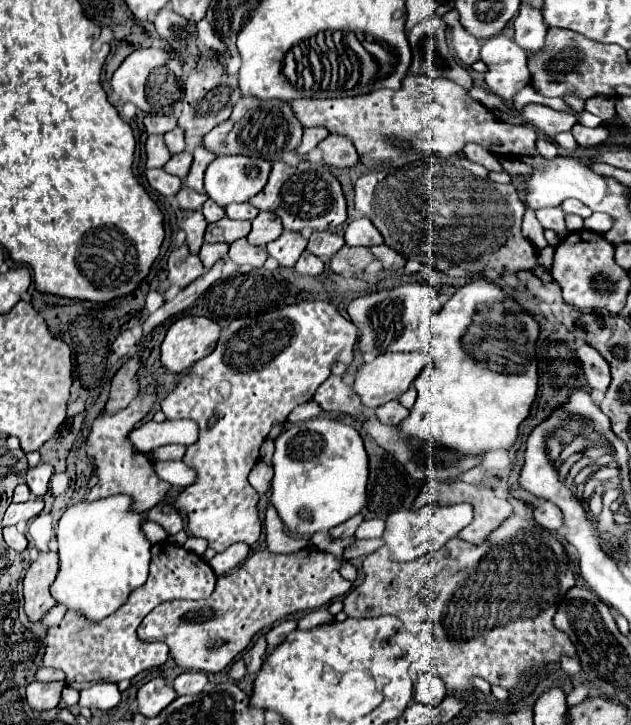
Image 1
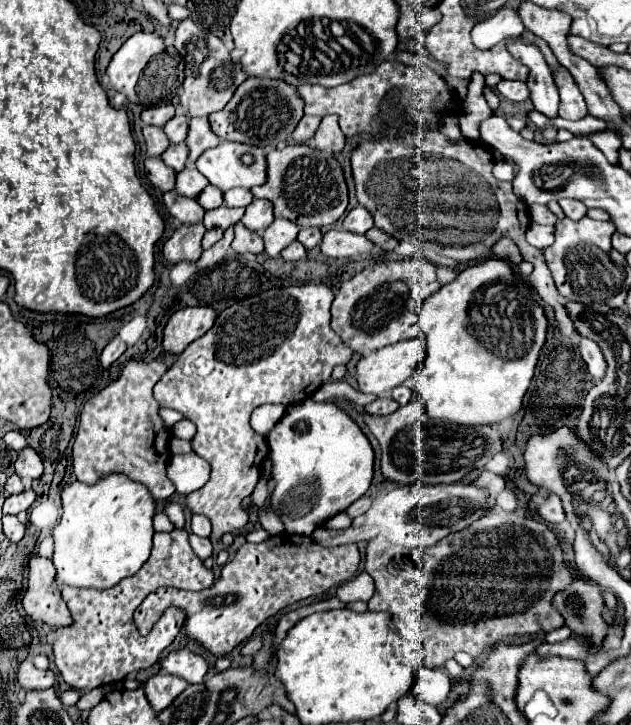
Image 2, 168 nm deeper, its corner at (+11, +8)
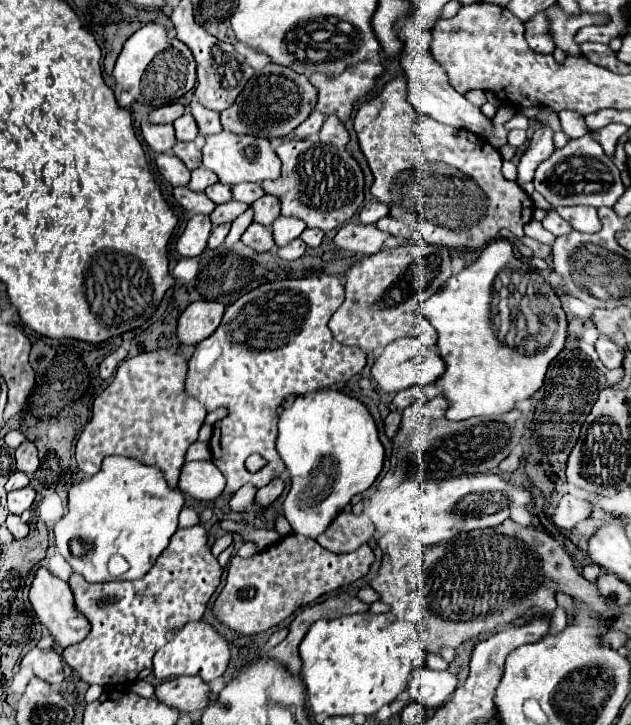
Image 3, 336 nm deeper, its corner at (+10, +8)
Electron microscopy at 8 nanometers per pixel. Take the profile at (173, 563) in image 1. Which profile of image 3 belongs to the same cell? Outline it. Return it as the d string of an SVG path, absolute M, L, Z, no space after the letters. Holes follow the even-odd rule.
M195 525L189 529L177 529L173 533L173 539L169 541L169 547L163 551L163 555L157 557L155 567L137 581L107 581L107 583L87 583L81 579L81 575L71 575L69 587L75 595L77 611L83 611L83 615L89 619L91 631L89 635L75 645L69 645L63 649L61 657L63 661L79 675L81 681L89 685L123 685L133 683L143 669L151 669L153 655L173 637L177 629L181 629L187 621L199 621L209 597L217 589L221 581L221 567L217 559L211 555L211 549L207 547L207 531L203 525Z

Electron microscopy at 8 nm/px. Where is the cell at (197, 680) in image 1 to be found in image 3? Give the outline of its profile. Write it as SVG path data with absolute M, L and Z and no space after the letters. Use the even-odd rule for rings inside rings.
M191 621L183 629L179 629L173 635L173 639L155 653L153 673L161 681L179 677L179 675L199 675L201 679L205 679L205 683L211 683L213 679L223 675L223 671L227 669L227 663L229 663L227 641L219 637L219 633L211 625L203 621Z

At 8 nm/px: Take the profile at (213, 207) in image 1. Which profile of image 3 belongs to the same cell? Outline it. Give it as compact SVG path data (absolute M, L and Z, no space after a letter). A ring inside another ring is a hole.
M215 183L215 185L211 185L211 187L205 189L205 195L207 195L215 205L221 205L221 203L231 201L231 187L229 187L229 185L223 185L223 183Z

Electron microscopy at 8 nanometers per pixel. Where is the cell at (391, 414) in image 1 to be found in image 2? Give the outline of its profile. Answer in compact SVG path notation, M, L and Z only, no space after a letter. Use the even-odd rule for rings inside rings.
M384 397L384 399L378 399L378 401L374 401L374 403L370 403L368 407L366 407L366 411L368 411L368 415L390 415L390 413L394 413L398 409L398 403L394 401L394 399L388 399L388 397Z

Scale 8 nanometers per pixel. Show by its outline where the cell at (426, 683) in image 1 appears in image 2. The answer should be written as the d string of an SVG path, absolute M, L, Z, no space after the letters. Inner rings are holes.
M420 667L414 679L412 693L428 705L440 705L450 693L450 677L442 669Z

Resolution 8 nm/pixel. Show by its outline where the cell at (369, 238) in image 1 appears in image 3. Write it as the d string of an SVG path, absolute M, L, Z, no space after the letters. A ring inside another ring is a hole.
M373 199L373 201L369 201L369 203L361 209L361 213L359 213L359 223L363 223L363 225L373 225L373 223L377 223L381 217L385 217L387 213L389 213L389 207Z

